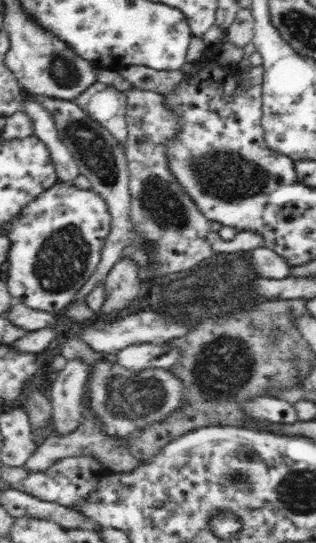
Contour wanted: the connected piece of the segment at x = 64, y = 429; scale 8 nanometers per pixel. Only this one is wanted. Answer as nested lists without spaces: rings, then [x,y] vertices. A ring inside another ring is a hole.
[[[70,359],[51,385],[53,435],[67,437],[83,422],[81,397],[84,392],[87,366],[81,360]]]

